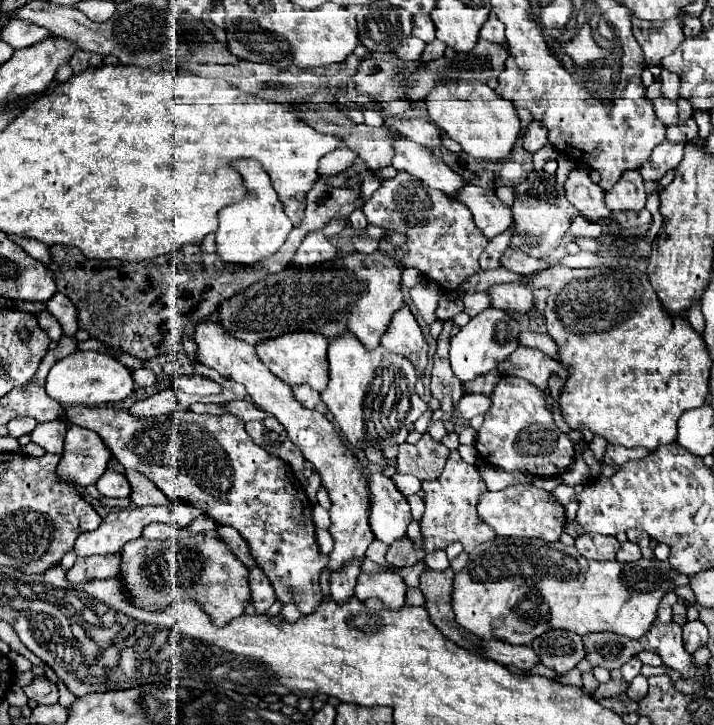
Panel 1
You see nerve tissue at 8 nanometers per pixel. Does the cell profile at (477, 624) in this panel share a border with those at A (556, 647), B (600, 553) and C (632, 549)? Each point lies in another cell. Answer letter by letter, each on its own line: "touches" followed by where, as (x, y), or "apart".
A: touches (556, 628)
B: touches (591, 558)
C: touches (628, 562)

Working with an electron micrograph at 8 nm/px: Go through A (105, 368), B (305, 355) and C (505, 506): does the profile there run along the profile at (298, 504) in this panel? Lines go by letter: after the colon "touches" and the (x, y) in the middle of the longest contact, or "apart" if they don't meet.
A: touches (86, 407)
B: apart
C: apart

